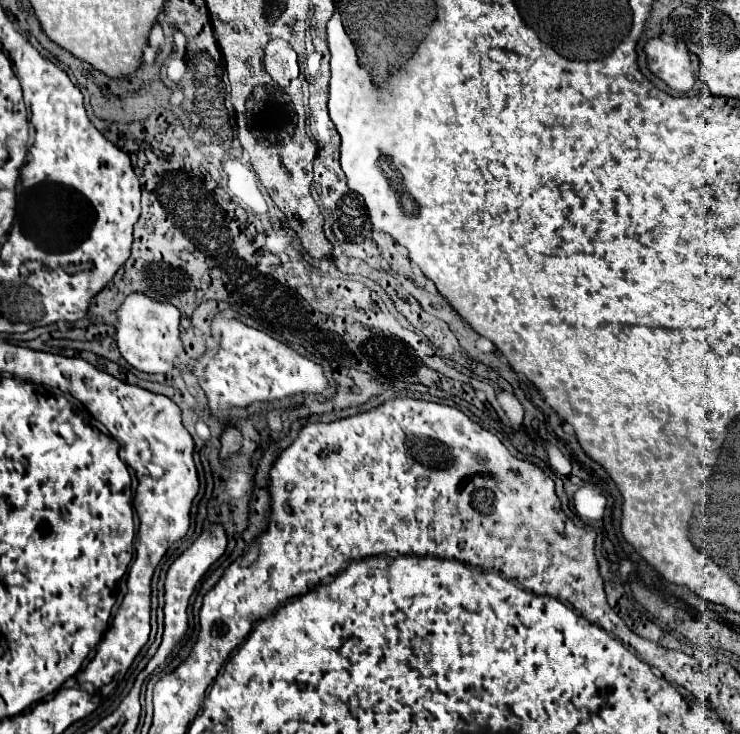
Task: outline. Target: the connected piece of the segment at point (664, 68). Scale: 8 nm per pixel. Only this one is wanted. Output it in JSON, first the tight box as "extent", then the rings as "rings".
{"extent":[645,39,695,91],"rings":[[[649,39],[645,43],[649,69],[663,79],[675,91],[691,91],[695,85],[691,57],[677,45],[667,45],[661,39]]]}

